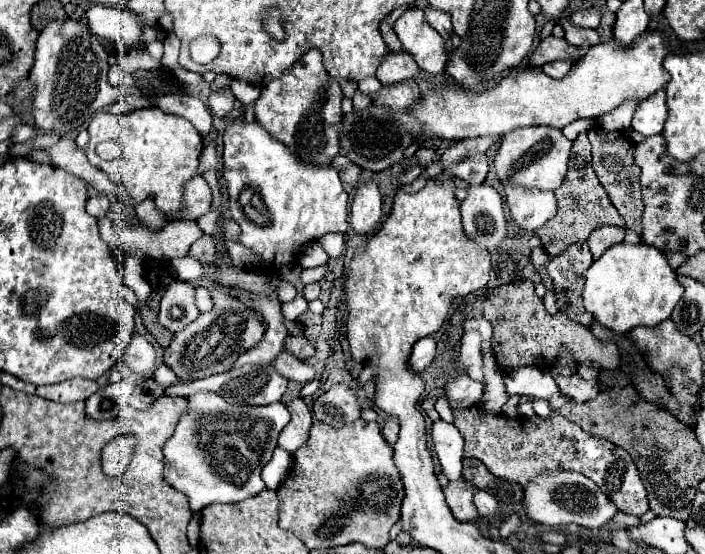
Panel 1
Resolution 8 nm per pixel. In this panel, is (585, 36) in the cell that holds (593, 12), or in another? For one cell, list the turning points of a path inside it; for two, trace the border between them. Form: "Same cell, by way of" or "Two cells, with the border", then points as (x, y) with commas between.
Two cells, with the border (566, 16), (567, 19), (574, 26), (580, 28), (596, 29)

